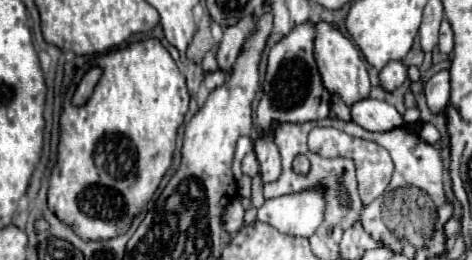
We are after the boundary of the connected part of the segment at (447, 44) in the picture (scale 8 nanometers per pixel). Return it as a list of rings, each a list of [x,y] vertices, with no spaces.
[[[444,19],[442,27],[440,27],[440,43],[438,43],[442,53],[450,53],[452,51],[452,27],[450,23]]]

